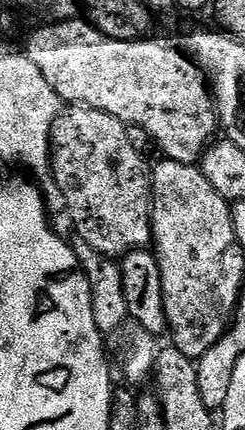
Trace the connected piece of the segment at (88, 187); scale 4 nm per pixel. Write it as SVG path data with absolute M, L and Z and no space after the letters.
M72 106L62 109L50 138L50 158L53 179L61 194L67 216L84 245L106 256L124 256L130 250L143 250L153 240L151 178L146 166L131 144L128 129L117 117L87 109L85 106Z

